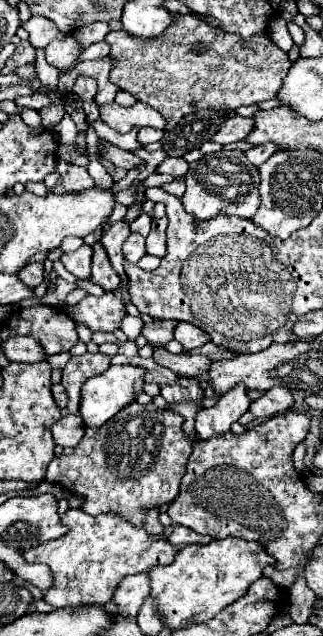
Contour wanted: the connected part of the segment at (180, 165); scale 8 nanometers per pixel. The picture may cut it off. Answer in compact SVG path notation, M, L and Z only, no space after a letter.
M167 156L167 158L155 168L155 172L157 172L157 174L183 176L183 174L187 172L187 168L189 168L189 164L187 164L183 158L171 158L171 156Z

